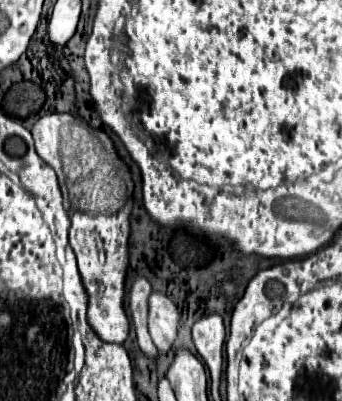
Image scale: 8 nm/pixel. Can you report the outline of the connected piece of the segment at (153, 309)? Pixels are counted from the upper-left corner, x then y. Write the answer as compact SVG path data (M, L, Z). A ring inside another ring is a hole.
M152 293L148 329L160 353L168 353L172 349L178 335L178 321L180 321L180 313L176 305L166 295Z

